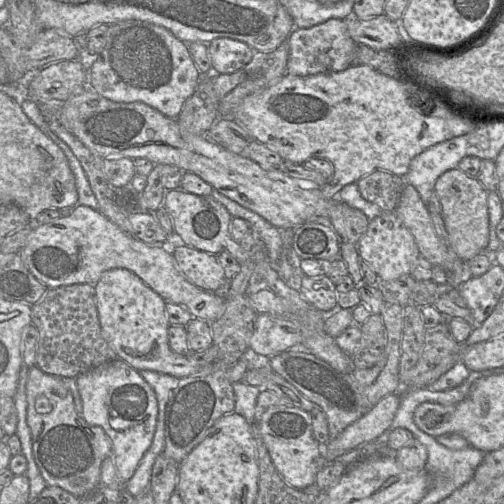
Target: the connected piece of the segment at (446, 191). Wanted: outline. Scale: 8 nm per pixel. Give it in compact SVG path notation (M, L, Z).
M451 169L442 174L434 185L441 206L449 243L464 262L483 253L489 244L488 192L477 177L470 177L463 171Z

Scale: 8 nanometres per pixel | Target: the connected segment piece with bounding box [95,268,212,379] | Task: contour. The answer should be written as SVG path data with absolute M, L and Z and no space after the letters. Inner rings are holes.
M115 268L103 272L95 285L95 302L105 340L117 358L135 370L155 371L179 379L205 376L212 371L212 363L199 365L190 361L188 355L183 356L172 351L168 343L170 324L166 314L166 301L132 271Z

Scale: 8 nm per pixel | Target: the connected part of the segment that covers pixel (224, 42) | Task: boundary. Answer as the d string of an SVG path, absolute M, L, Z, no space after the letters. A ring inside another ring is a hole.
M217 38L207 45L211 70L220 74L230 74L240 70L251 61L256 52L245 42L232 38Z

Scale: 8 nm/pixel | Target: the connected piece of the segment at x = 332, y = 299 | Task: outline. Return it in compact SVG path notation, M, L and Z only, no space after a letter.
M304 275L300 293L311 306L321 311L331 310L338 304L336 285L326 275Z

